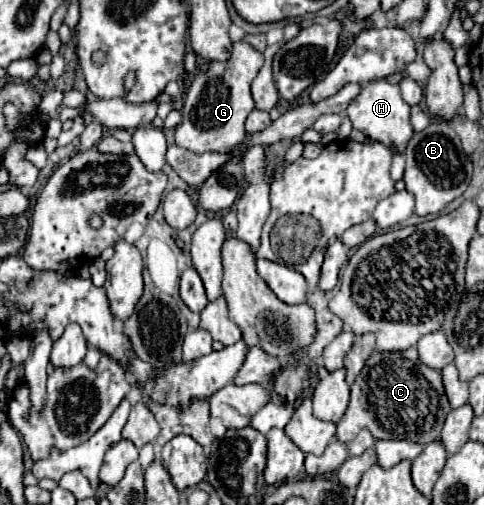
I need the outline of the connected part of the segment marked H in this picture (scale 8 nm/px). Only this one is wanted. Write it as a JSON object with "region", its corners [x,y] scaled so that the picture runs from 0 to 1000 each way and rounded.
{"region":[[[771,160],[758,172],[750,172],[742,192],[717,212],[717,228],[721,228],[725,244],[729,244],[729,251],[742,255],[746,263],[754,263],[762,275],[783,279],[804,295],[820,287],[820,303],[837,299],[841,279],[857,263],[849,244],[845,244],[849,212],[833,200],[824,168],[808,168],[800,160]]]}

